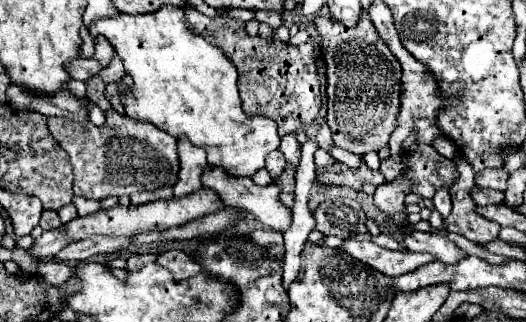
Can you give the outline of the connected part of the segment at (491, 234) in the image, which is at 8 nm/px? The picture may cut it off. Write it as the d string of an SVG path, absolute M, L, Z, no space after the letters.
M456 152L452 156L454 164L458 166L460 172L460 180L452 186L452 212L450 216L444 220L444 226L448 232L456 232L466 236L468 240L476 242L476 244L488 244L492 240L496 240L500 226L492 224L492 220L484 220L484 216L480 216L474 208L474 200L468 196L472 184L474 184L474 170L468 164L466 156Z

